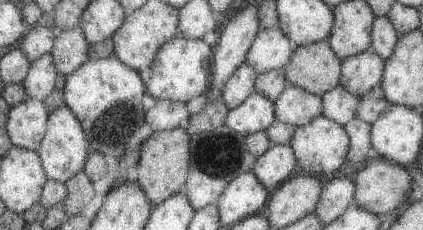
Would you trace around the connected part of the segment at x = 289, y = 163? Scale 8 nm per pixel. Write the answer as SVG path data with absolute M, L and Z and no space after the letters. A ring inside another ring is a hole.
M288 144L270 145L255 159L250 171L253 177L271 193L293 175L295 164L295 157Z

